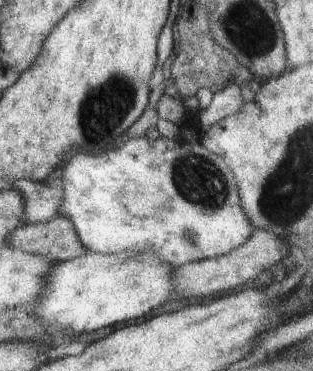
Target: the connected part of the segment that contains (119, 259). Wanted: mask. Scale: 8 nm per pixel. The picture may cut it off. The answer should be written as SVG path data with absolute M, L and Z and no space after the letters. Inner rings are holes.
M120 251L111 255L90 253L67 261L56 262L53 271L47 279L47 288L41 295L34 310L24 309L25 314L36 314L38 322L46 322L54 326L72 328L74 332L96 332L110 326L120 327L129 323L144 320L157 312L158 306L166 304L174 298L175 278L170 263L154 259L152 254Z

